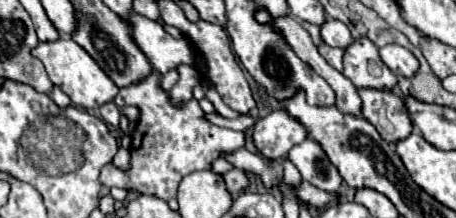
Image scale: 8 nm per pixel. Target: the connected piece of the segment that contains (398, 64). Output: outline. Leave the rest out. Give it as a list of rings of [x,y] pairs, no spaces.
[[[389,44],[389,46],[383,46],[379,50],[379,54],[381,54],[383,62],[389,66],[389,70],[397,76],[411,78],[419,70],[419,60],[413,56],[413,52],[409,52],[403,46]]]

